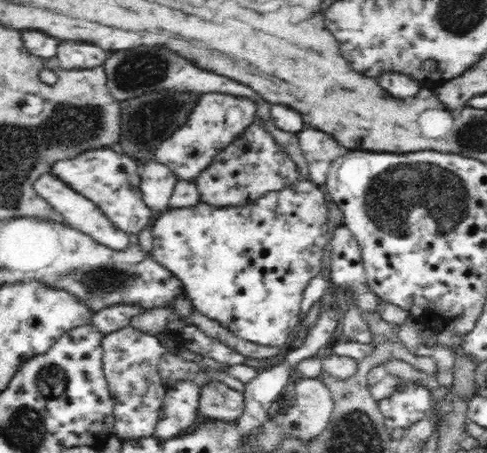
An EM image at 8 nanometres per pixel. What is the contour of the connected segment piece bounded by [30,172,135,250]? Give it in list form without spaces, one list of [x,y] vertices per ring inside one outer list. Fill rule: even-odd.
[[[42,172],[36,176],[34,182],[30,184],[30,187],[34,190],[34,193],[44,199],[48,204],[51,204],[58,212],[62,213],[66,217],[66,224],[76,228],[85,233],[90,233],[96,241],[113,248],[114,250],[126,250],[130,244],[134,241],[134,235],[128,232],[114,227],[109,220],[89,200],[82,197],[74,191],[70,191],[66,184],[63,184],[57,177],[50,172]]]

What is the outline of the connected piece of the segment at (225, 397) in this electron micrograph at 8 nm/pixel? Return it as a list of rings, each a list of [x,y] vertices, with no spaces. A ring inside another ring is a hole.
[[[208,380],[198,387],[196,416],[233,419],[241,409],[241,392],[220,381]]]

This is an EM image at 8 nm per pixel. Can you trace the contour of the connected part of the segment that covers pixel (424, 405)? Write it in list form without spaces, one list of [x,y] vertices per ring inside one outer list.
[[[412,383],[385,399],[378,401],[383,414],[383,423],[392,430],[412,426],[418,422],[431,407],[433,397],[425,386]]]

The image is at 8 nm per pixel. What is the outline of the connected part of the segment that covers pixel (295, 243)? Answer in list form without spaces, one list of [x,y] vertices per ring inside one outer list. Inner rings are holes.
[[[308,178],[301,179],[298,183],[290,187],[282,188],[282,190],[272,190],[262,194],[260,198],[254,201],[244,203],[242,205],[211,205],[204,201],[194,203],[194,206],[183,207],[166,207],[155,213],[150,224],[148,224],[149,232],[151,233],[151,249],[149,254],[168,272],[171,272],[181,283],[182,294],[188,297],[193,306],[202,311],[211,319],[222,323],[225,328],[228,328],[237,338],[242,338],[266,346],[276,346],[283,348],[286,339],[292,332],[301,328],[299,318],[300,308],[302,308],[302,300],[304,300],[304,290],[310,284],[310,280],[314,280],[322,266],[325,266],[327,259],[328,246],[332,234],[328,232],[326,224],[328,221],[328,197],[321,186],[314,184]]]

